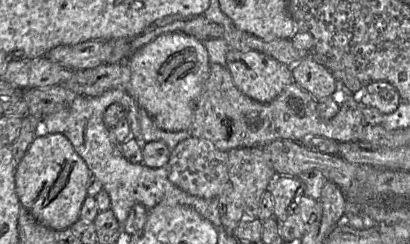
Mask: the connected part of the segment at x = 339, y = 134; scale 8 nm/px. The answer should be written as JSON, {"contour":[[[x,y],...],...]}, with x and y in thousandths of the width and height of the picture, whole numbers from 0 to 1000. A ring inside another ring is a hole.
{"contour":[[[510,254],[510,311],[495,377],[473,451],[471,496],[456,529],[466,557],[510,574],[532,615],[556,623],[588,602],[639,602],[668,574],[698,570],[734,586],[749,557],[785,557],[822,582],[883,574],[883,537],[893,512],[880,422],[851,393],[832,430],[824,463],[805,492],[788,492],[773,459],[771,406],[720,336],[702,348],[668,410],[637,422],[593,385],[571,344],[554,270]]]}

